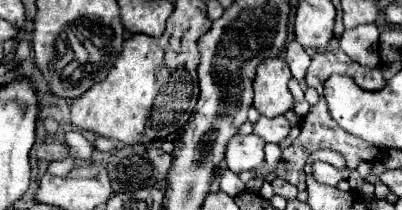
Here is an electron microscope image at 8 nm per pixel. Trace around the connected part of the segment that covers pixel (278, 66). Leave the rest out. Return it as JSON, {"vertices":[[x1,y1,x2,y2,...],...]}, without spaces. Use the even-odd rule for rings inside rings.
{"vertices":[[268,58,264,60,254,78,254,108,268,118,280,116,292,108,292,94,288,80,292,78,286,60]]}

